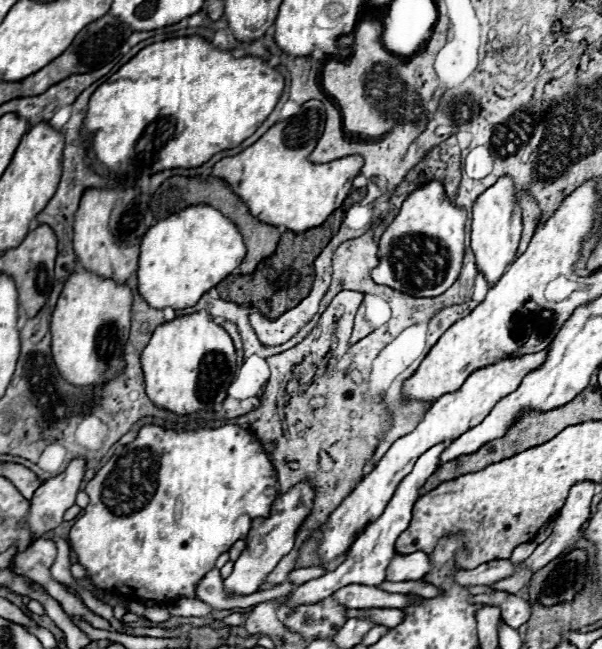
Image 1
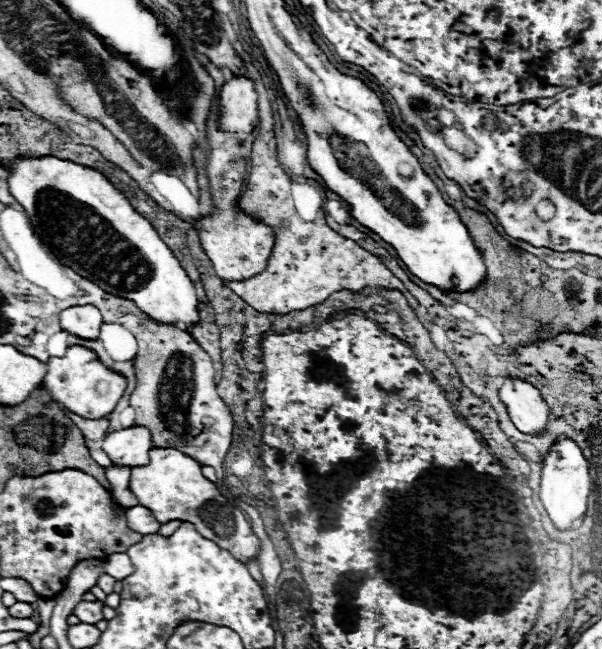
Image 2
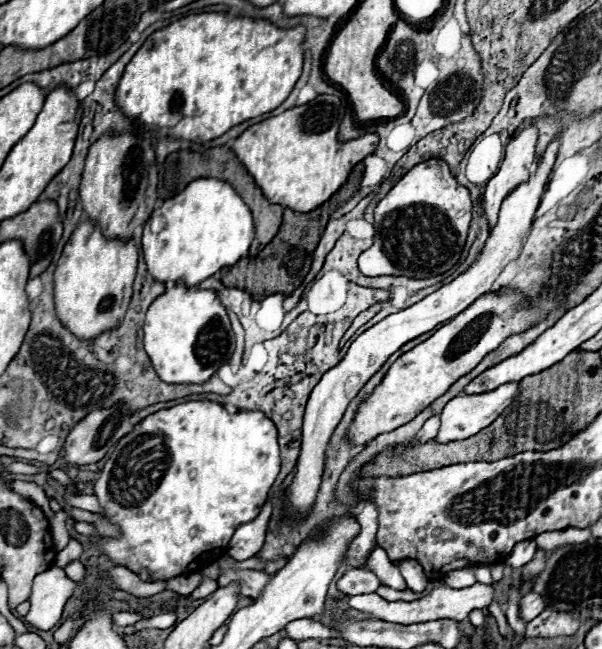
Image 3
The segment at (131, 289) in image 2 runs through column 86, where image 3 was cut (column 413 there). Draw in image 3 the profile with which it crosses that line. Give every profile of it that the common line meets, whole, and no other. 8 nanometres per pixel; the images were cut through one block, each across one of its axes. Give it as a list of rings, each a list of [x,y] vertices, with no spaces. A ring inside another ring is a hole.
[[[432,158],[416,164],[402,176],[386,198],[380,200],[374,218],[374,244],[360,254],[360,272],[370,278],[406,276],[424,280],[444,274],[458,264],[472,220],[472,200],[470,192],[450,174],[448,164]]]

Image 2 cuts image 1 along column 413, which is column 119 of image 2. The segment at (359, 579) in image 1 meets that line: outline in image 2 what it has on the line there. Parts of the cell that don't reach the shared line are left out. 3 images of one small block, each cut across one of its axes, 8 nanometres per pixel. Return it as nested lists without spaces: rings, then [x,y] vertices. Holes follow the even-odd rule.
[[[112,466],[110,470],[106,470],[106,478],[110,482],[110,496],[114,504],[118,504],[122,510],[138,504],[136,496],[130,492],[130,468]]]

